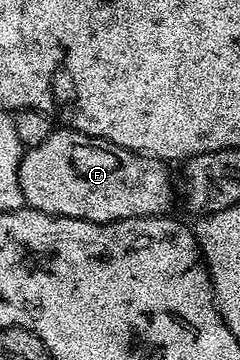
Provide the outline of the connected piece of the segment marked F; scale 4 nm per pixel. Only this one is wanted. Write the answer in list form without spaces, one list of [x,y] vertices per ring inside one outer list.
[[[56,128],[46,140],[23,151],[18,180],[25,203],[33,210],[41,210],[63,218],[81,218],[91,222],[120,222],[124,218],[160,216],[172,202],[172,178],[163,161],[141,156],[107,138],[95,138],[81,130]]]

